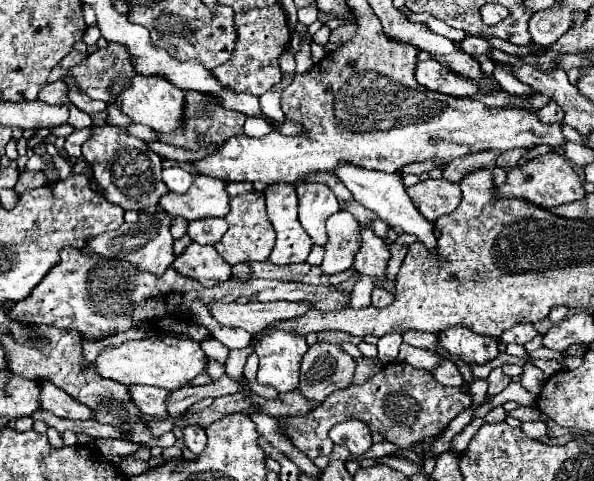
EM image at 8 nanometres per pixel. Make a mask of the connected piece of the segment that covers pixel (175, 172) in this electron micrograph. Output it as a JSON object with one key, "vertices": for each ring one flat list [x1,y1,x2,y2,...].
{"vertices":[[167,167,167,169,163,169,161,179,163,179,163,183,167,185,167,189,169,189,169,191,175,191,175,193,187,192,194,181,194,177,189,175,189,173,181,167]]}

